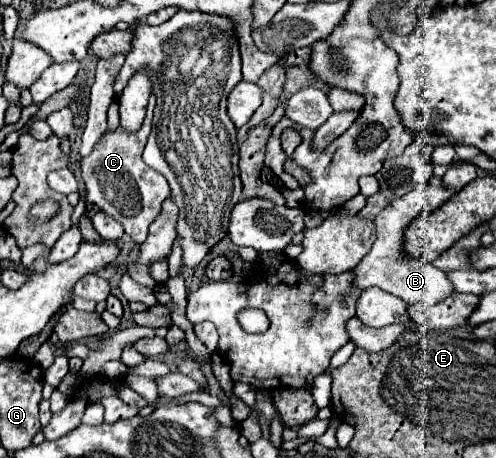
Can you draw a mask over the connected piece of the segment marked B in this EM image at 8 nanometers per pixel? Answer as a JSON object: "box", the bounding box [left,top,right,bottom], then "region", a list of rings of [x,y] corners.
{"box":[352,184,454,306],"region":[[[432,184],[416,186],[408,194],[396,198],[396,202],[390,202],[374,220],[376,224],[376,242],[372,244],[372,250],[360,260],[360,264],[352,270],[354,286],[360,286],[362,290],[370,286],[378,286],[394,296],[400,296],[408,304],[424,304],[434,306],[448,298],[448,294],[454,294],[452,282],[448,282],[448,276],[440,272],[438,268],[430,266],[422,258],[404,258],[402,256],[402,232],[404,228],[422,212],[432,212],[438,206],[442,206],[454,190],[450,188],[436,188]]]}

